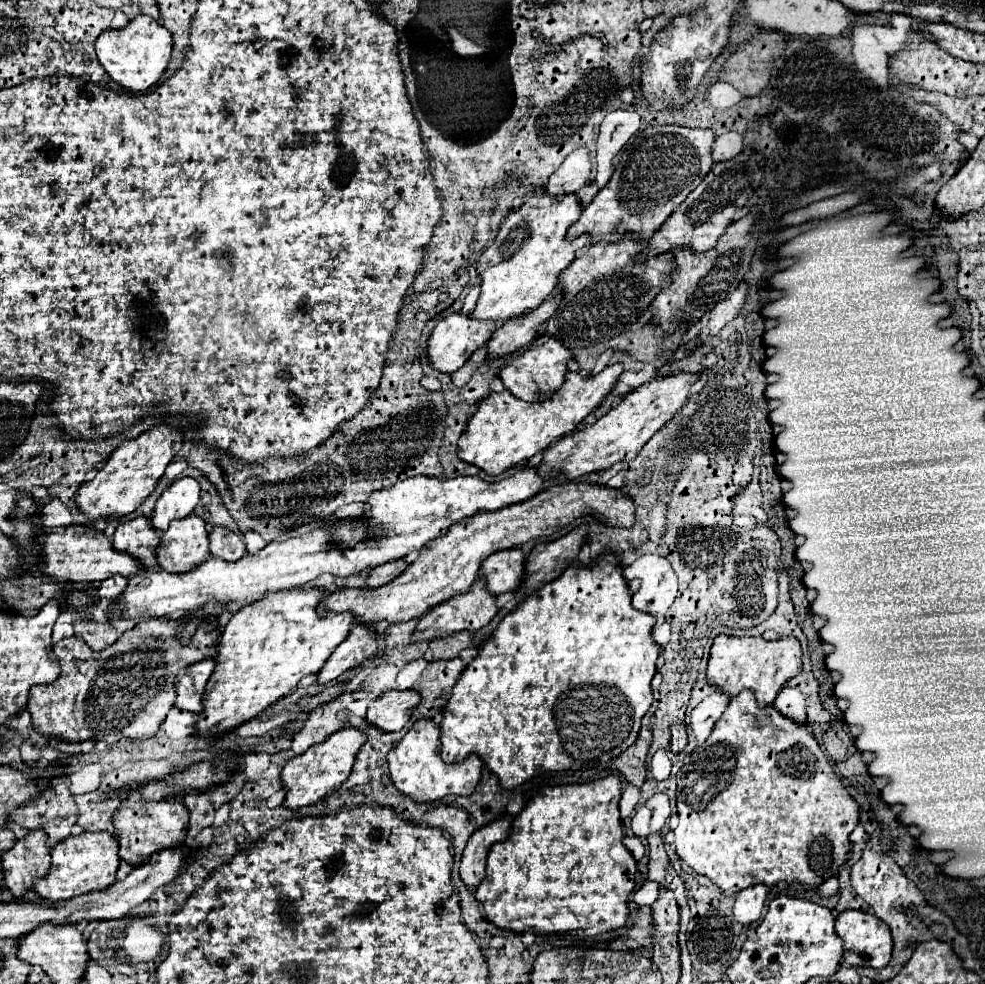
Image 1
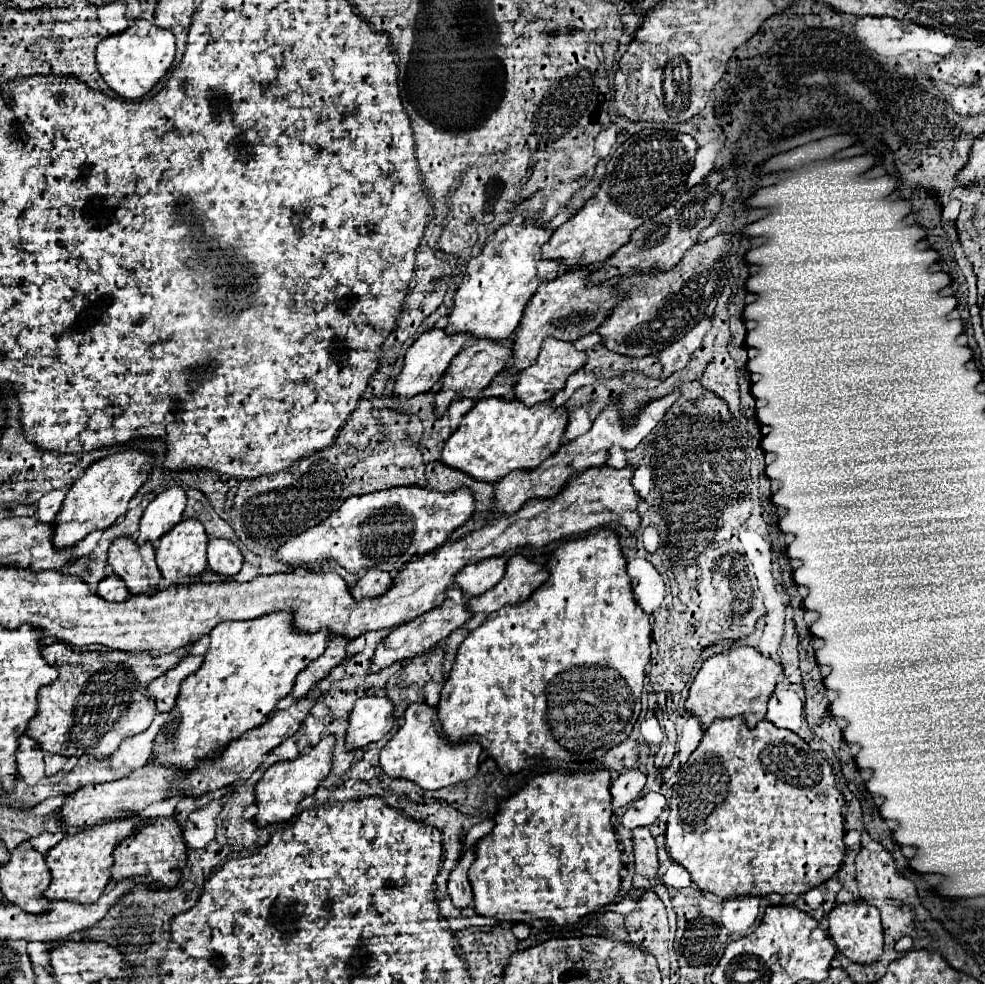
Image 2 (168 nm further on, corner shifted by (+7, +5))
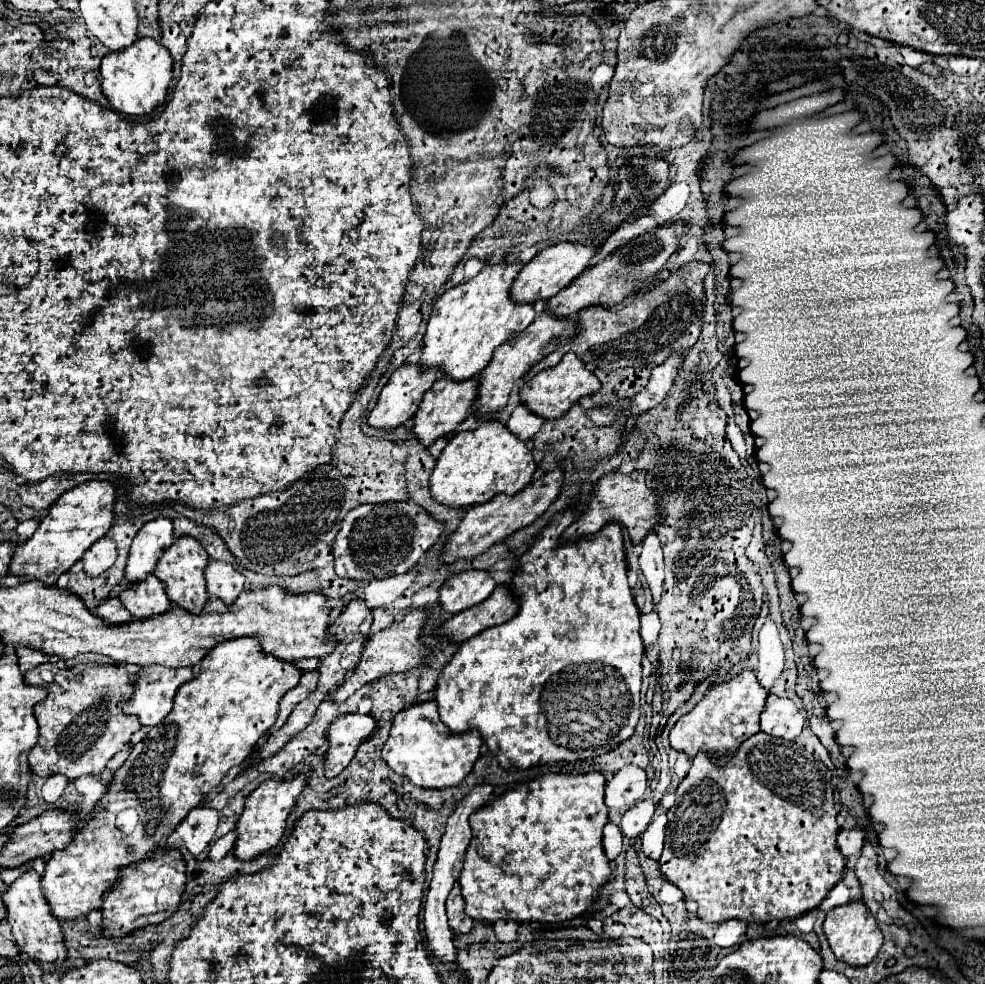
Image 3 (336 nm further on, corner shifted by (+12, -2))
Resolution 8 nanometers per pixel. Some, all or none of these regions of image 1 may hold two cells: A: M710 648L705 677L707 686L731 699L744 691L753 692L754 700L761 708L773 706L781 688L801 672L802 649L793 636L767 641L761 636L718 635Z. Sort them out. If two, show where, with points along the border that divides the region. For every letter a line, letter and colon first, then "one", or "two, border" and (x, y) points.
A: one

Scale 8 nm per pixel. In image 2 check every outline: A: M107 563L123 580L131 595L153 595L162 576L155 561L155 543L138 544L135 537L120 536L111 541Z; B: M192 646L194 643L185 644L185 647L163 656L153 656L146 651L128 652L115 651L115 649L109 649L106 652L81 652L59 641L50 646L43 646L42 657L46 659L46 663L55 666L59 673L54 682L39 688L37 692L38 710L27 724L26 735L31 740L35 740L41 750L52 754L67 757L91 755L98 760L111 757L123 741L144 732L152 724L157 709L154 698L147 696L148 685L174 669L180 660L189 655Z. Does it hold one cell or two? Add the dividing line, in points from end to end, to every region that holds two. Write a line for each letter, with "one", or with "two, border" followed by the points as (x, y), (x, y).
A: one
B: one

